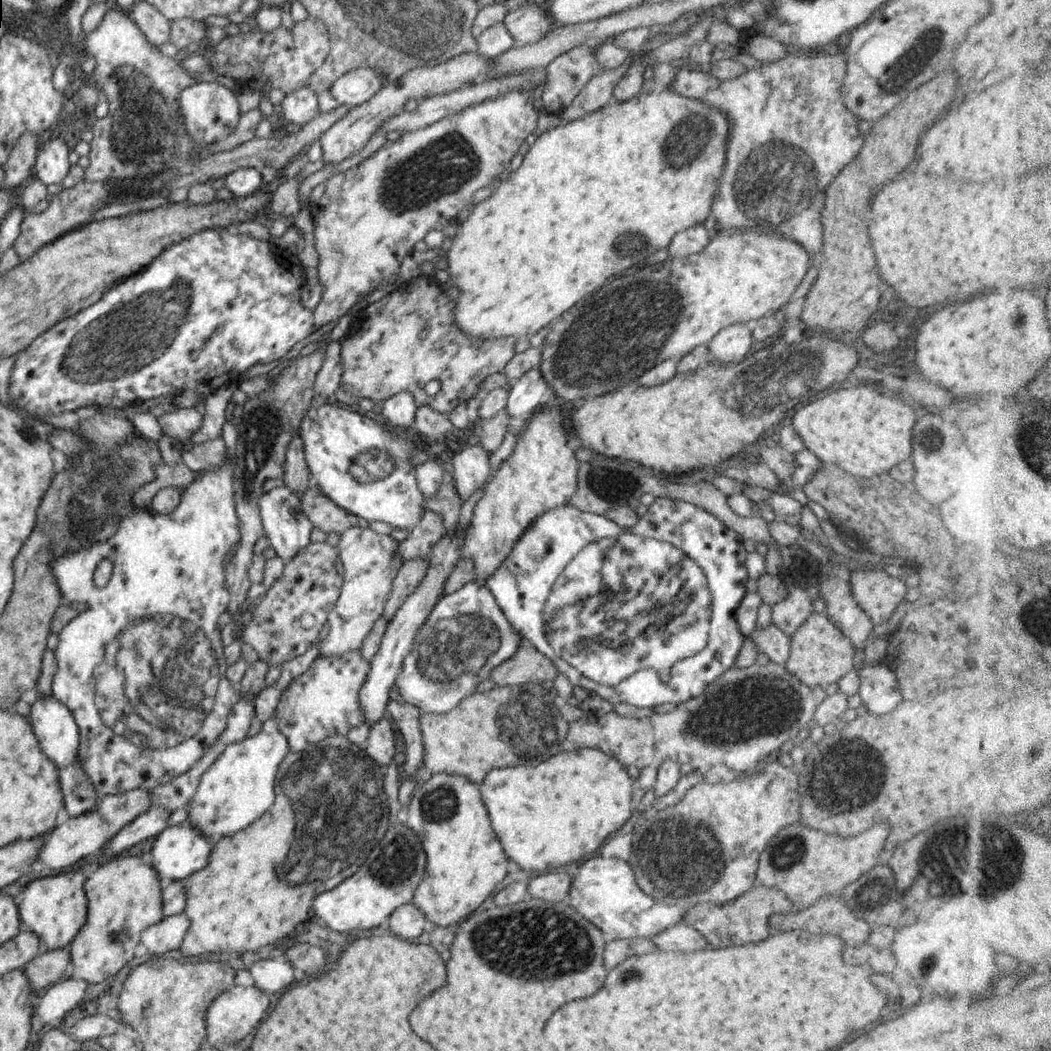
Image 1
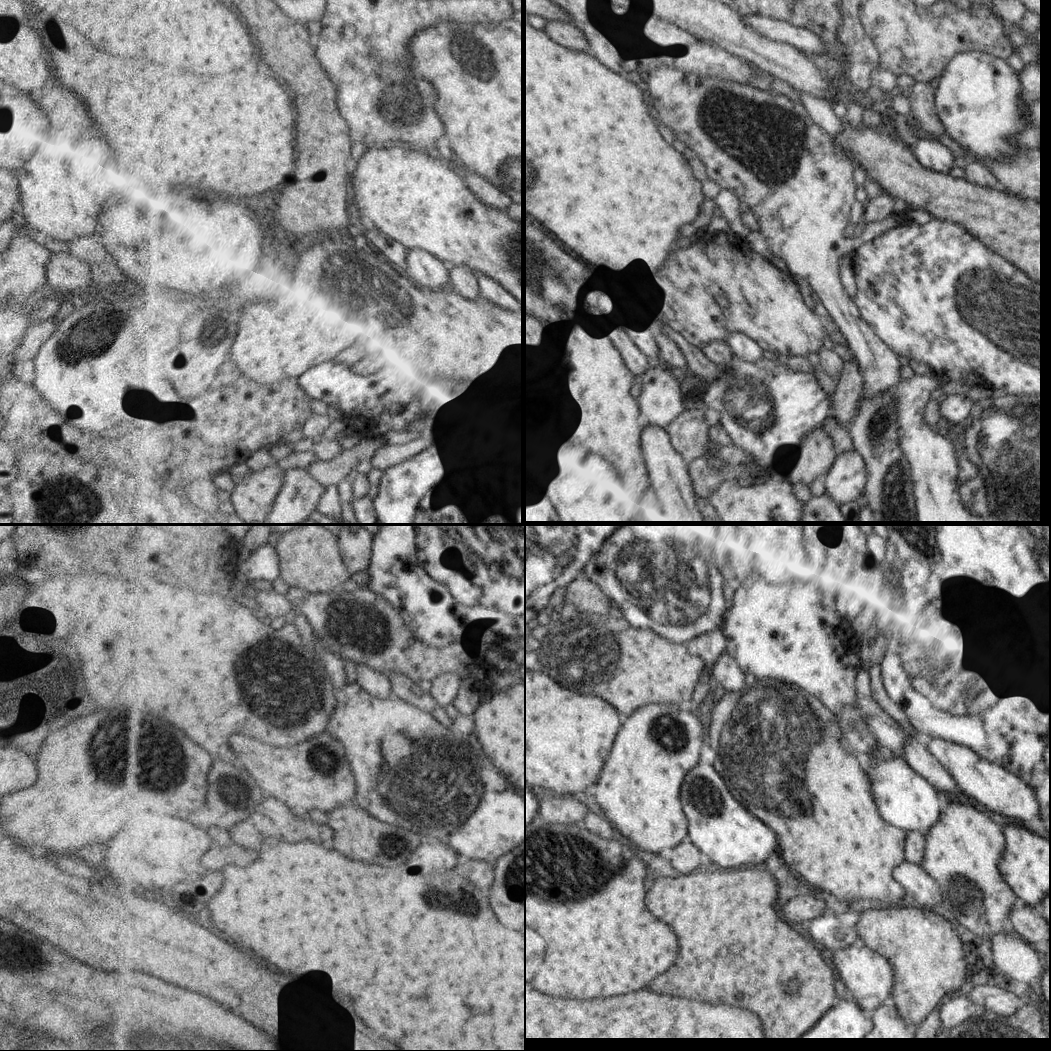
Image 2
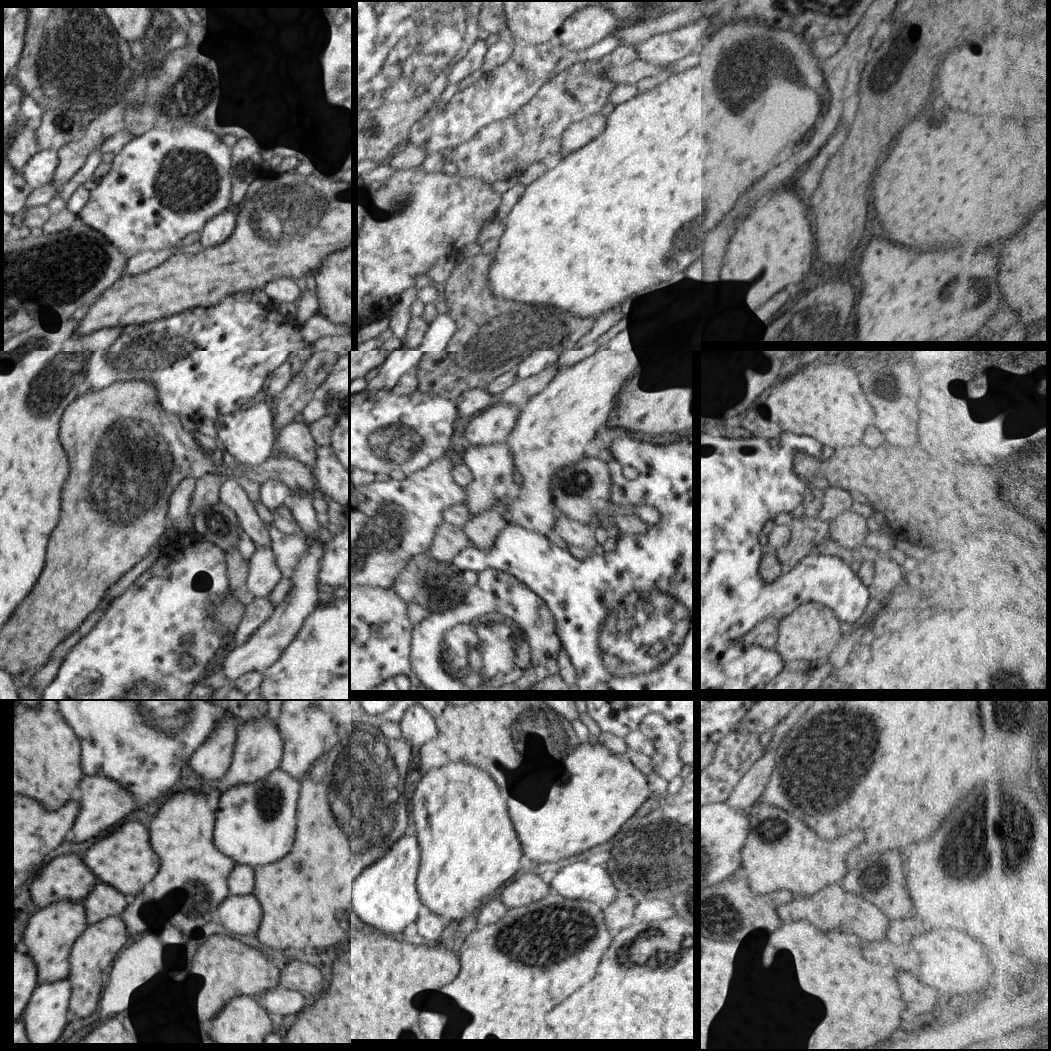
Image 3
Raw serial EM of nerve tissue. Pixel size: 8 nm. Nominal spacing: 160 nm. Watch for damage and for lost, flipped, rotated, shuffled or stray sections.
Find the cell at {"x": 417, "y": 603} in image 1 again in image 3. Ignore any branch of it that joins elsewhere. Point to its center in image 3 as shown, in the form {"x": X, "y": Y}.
{"x": 492, "y": 465}

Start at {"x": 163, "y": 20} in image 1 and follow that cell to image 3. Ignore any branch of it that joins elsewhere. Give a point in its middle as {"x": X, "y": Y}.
{"x": 129, "y": 13}

